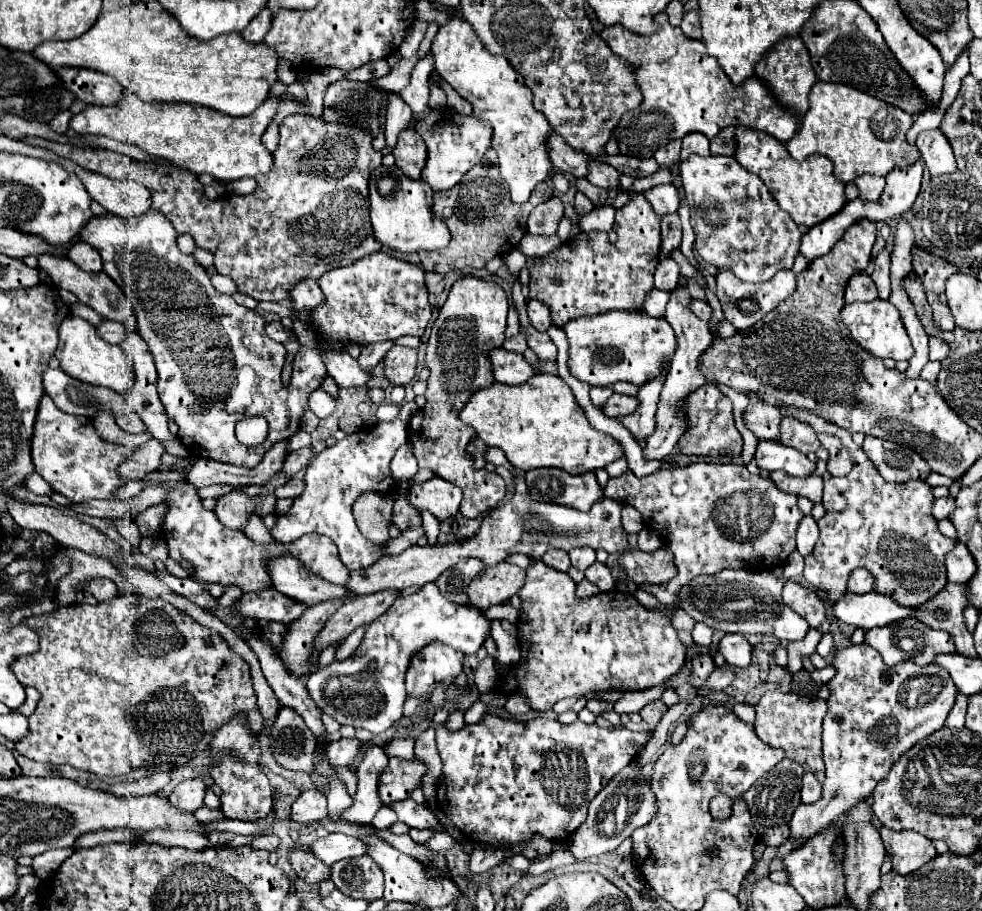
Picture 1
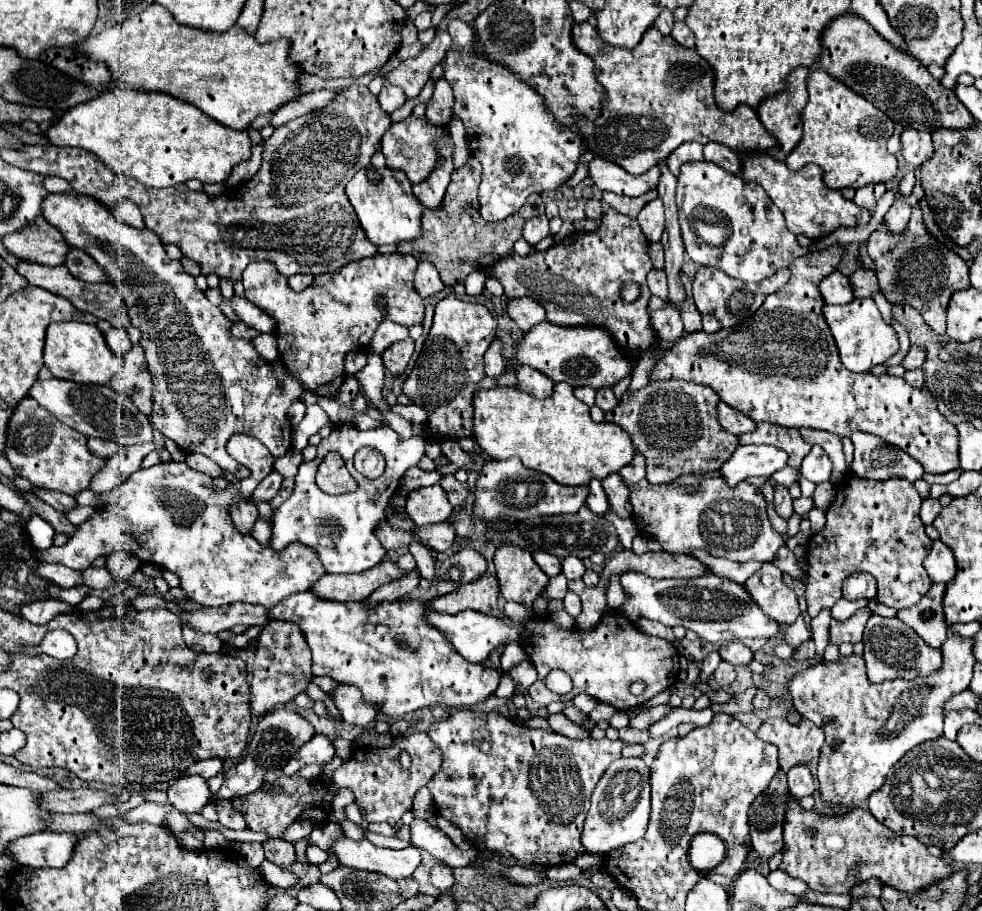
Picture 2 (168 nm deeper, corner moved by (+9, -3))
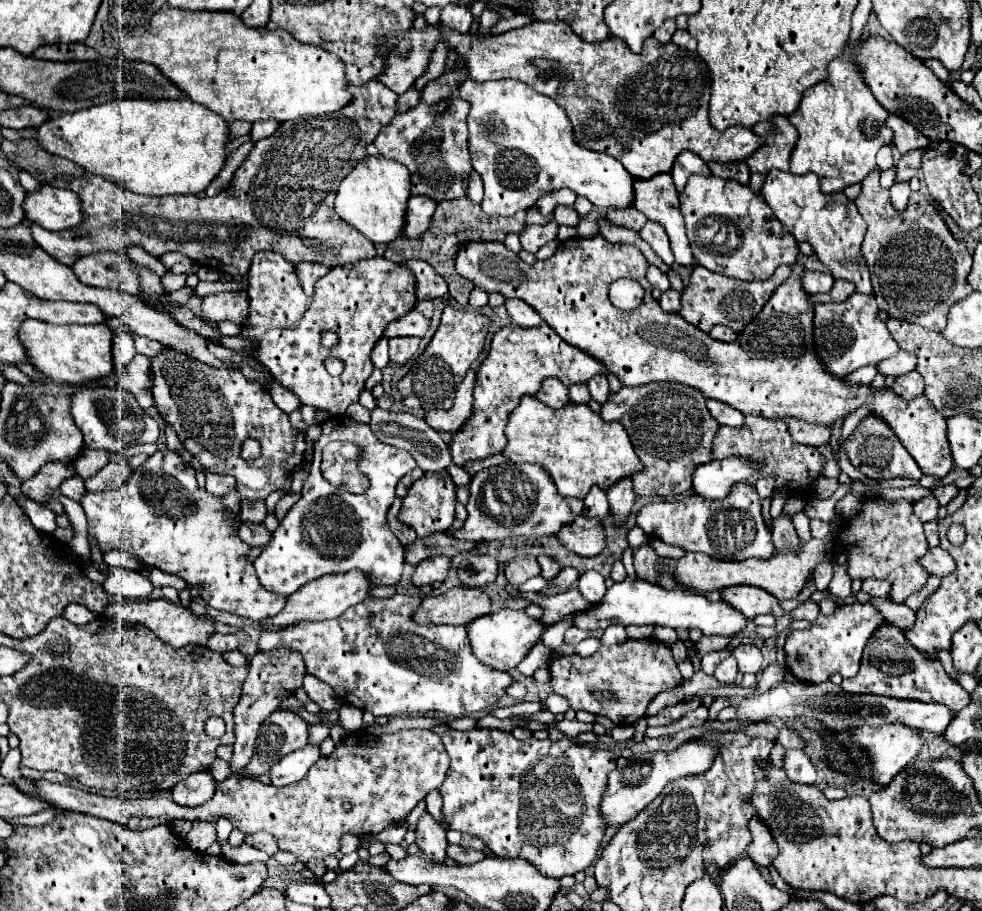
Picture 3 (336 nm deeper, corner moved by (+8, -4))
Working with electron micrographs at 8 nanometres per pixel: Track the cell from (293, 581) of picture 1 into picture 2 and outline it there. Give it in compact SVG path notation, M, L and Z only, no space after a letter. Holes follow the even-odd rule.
M309 589L305 593L301 591L297 595L289 595L289 599L281 599L281 603L271 609L271 619L293 621L301 627L313 651L313 675L331 675L337 683L359 687L365 701L379 703L383 713L393 719L403 719L433 705L465 709L485 701L497 689L501 673L495 667L461 659L445 635L423 619L423 609L425 603L421 601L381 603L377 607L365 609L361 603L333 603L329 599L317 599L317 595L313 595Z

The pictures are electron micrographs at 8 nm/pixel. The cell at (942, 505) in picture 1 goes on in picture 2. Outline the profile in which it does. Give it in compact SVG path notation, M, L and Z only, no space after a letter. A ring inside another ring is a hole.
M933 497L925 499L921 505L921 521L925 525L931 525L933 519L939 515L939 511L941 511L941 503L937 499L933 499Z

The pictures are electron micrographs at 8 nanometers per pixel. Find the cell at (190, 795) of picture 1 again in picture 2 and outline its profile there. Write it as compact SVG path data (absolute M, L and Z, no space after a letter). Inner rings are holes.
M193 775L175 781L167 789L167 799L181 813L199 813L211 801L211 791L203 777Z

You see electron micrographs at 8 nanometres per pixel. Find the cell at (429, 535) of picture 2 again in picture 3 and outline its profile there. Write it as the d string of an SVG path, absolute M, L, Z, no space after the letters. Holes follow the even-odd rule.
M508 462L490 466L488 470L472 476L470 498L480 498L480 502L468 502L468 520L458 532L454 532L458 540L470 542L504 540L514 536L556 536L560 528L572 524L574 516L580 516L584 508L582 500L560 496L540 464Z

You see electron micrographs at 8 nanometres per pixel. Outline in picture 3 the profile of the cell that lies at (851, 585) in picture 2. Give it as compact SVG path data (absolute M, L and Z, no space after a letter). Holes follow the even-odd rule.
M866 578L864 584L862 584L862 590L868 592L870 596L886 598L886 596L890 596L890 582L888 580L878 580L878 578Z

